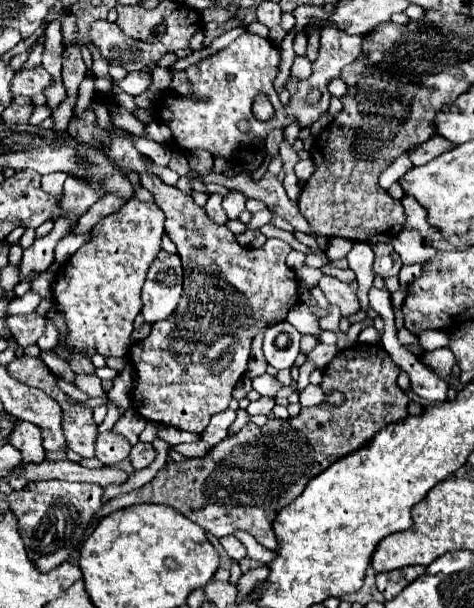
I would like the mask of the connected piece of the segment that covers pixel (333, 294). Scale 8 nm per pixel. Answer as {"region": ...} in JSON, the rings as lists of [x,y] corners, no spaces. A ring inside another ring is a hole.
{"region":[[[322,276],[316,286],[324,292],[324,296],[328,298],[330,304],[336,304],[336,306],[342,310],[344,316],[350,316],[350,314],[356,314],[356,312],[358,312],[358,308],[360,308],[358,298],[356,298],[356,294],[350,290],[348,284],[340,282],[340,280],[334,278],[334,276]]]}

